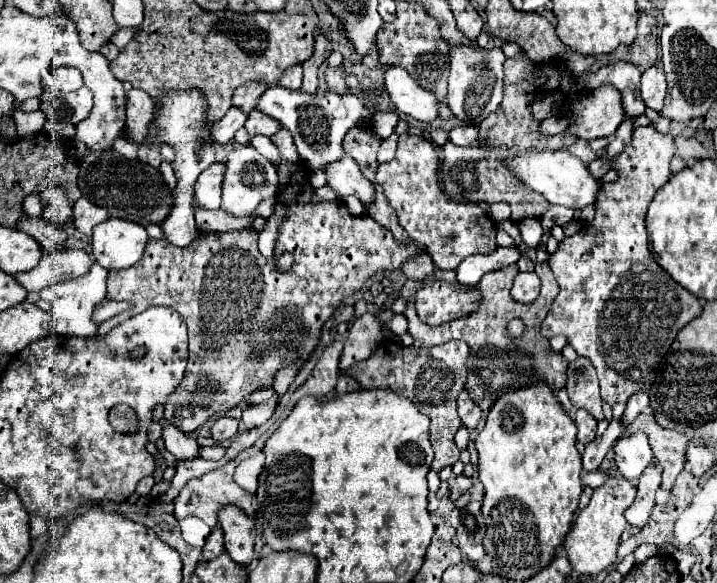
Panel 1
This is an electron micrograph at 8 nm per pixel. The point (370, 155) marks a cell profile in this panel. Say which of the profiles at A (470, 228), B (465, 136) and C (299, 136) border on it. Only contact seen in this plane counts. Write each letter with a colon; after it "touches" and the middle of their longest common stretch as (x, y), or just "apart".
A: touches (376, 172)
B: apart
C: touches (347, 131)

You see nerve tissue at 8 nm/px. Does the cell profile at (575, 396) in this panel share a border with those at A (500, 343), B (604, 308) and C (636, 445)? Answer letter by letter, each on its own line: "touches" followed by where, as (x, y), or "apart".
A: touches (565, 375)
B: touches (596, 375)
C: apart

